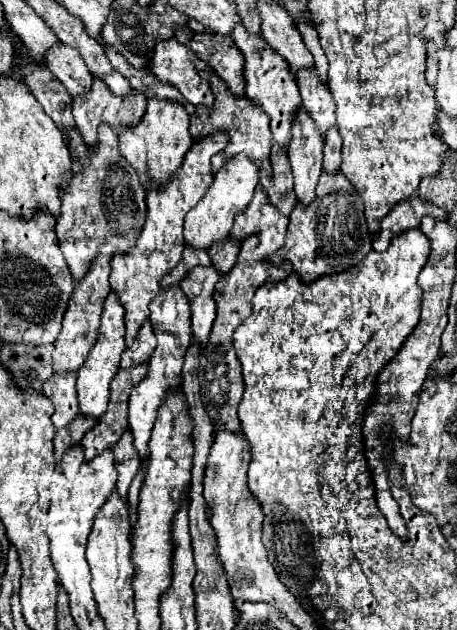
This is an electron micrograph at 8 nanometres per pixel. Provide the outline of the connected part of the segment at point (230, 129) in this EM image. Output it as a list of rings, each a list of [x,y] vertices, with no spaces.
[[[205,72],[203,74],[207,78],[207,82],[211,84],[211,90],[215,94],[215,104],[213,108],[205,108],[205,106],[199,106],[195,110],[195,118],[193,124],[191,124],[191,134],[193,134],[193,140],[199,140],[203,134],[211,134],[211,132],[225,132],[229,136],[229,146],[223,150],[223,154],[247,154],[259,170],[265,170],[265,172],[271,172],[271,164],[269,164],[269,150],[271,150],[271,128],[269,128],[269,116],[259,112],[255,108],[255,104],[251,104],[247,98],[237,98],[229,92],[229,88],[225,88],[225,82],[213,74],[213,72]]]

